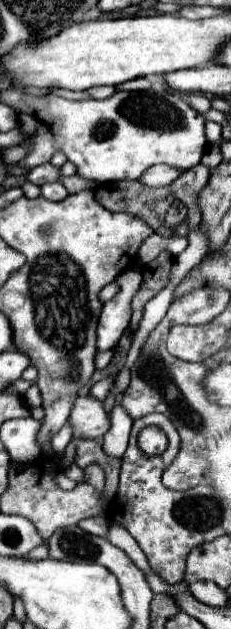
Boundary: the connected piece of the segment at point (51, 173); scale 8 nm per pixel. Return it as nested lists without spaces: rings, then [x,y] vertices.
[[[44,163],[40,167],[34,167],[28,173],[28,181],[34,181],[36,185],[44,185],[48,181],[58,181],[58,179],[60,179],[60,169],[58,167],[52,167],[50,163]]]

